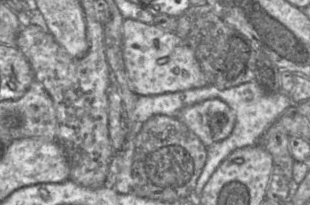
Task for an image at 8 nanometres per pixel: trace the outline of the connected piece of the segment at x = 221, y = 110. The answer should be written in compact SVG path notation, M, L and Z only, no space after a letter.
M208 99L188 105L176 116L206 146L226 139L233 131L236 115L220 99Z

